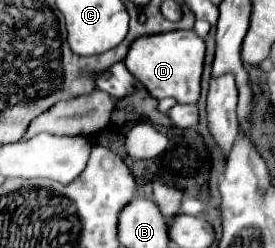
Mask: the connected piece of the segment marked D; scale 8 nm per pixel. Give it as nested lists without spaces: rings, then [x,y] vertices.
[[[169,31],[135,39],[123,63],[149,93],[155,93],[151,97],[173,97],[177,103],[197,103],[201,89],[199,81],[203,71],[203,57],[205,43],[195,31]]]

